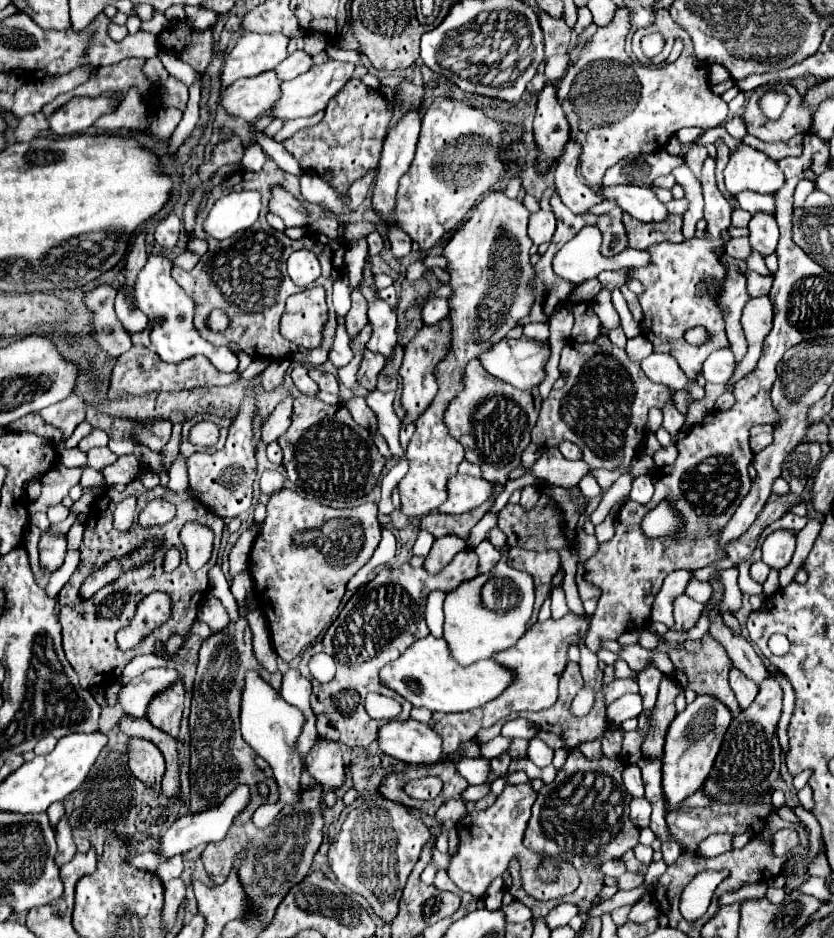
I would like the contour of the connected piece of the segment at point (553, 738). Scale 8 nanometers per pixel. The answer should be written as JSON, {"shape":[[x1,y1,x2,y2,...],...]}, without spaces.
{"shape":[[540,730,536,734,536,737,544,741,549,747,554,750,560,748,565,749,563,741,560,738,557,738,557,736,555,734,552,734,551,732]]}

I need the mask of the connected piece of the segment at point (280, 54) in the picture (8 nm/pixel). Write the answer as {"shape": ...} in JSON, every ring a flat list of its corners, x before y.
{"shape":[[244,32,224,60,220,88,228,88,238,78,250,78,272,70,288,56,288,40,290,38,284,34]]}

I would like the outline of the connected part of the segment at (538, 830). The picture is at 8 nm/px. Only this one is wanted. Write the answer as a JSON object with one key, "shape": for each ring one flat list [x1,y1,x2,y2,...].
{"shape":[[568,752,568,760,556,774,556,780,548,786,542,786,542,790,538,792,538,798,532,806,532,818,524,834,524,846,534,852,552,856,540,866,540,876,544,880,556,876,556,858,562,858,574,864,574,868,578,870,580,886,562,900,530,900,528,906,534,918,544,918,554,906,562,902,576,904,579,913,590,910,594,898,604,886,600,874,596,872,598,864,614,860,616,856,622,856,626,850,632,850,638,844,640,830,628,818,632,796,628,794,622,782,624,768,624,760,620,758,610,760,604,756,600,760,588,760,580,752]]}

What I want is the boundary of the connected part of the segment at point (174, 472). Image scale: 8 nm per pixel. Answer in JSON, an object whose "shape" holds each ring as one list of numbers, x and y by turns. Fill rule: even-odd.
{"shape":[[180,453,172,464,169,473,169,488,173,491,184,491,188,488,188,475,185,457]]}

